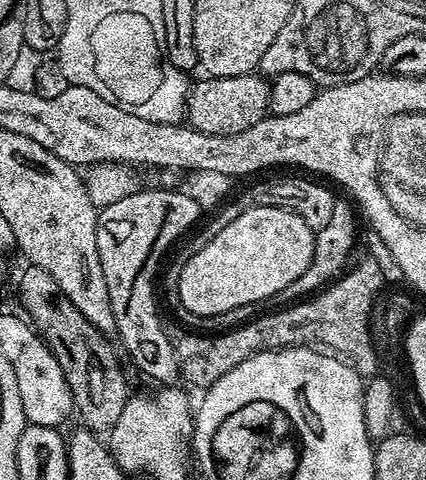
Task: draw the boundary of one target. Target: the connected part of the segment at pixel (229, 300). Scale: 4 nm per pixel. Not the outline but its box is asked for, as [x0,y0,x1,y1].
[176,208,314,318]

